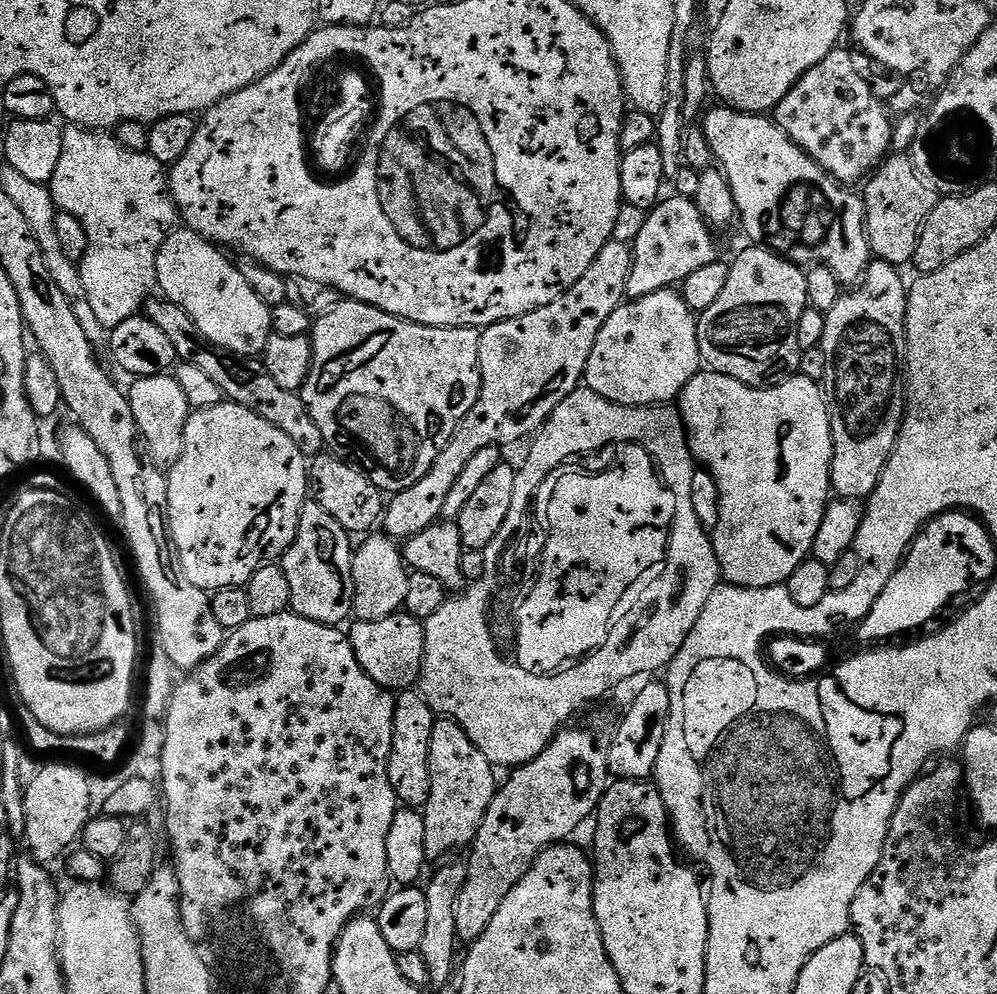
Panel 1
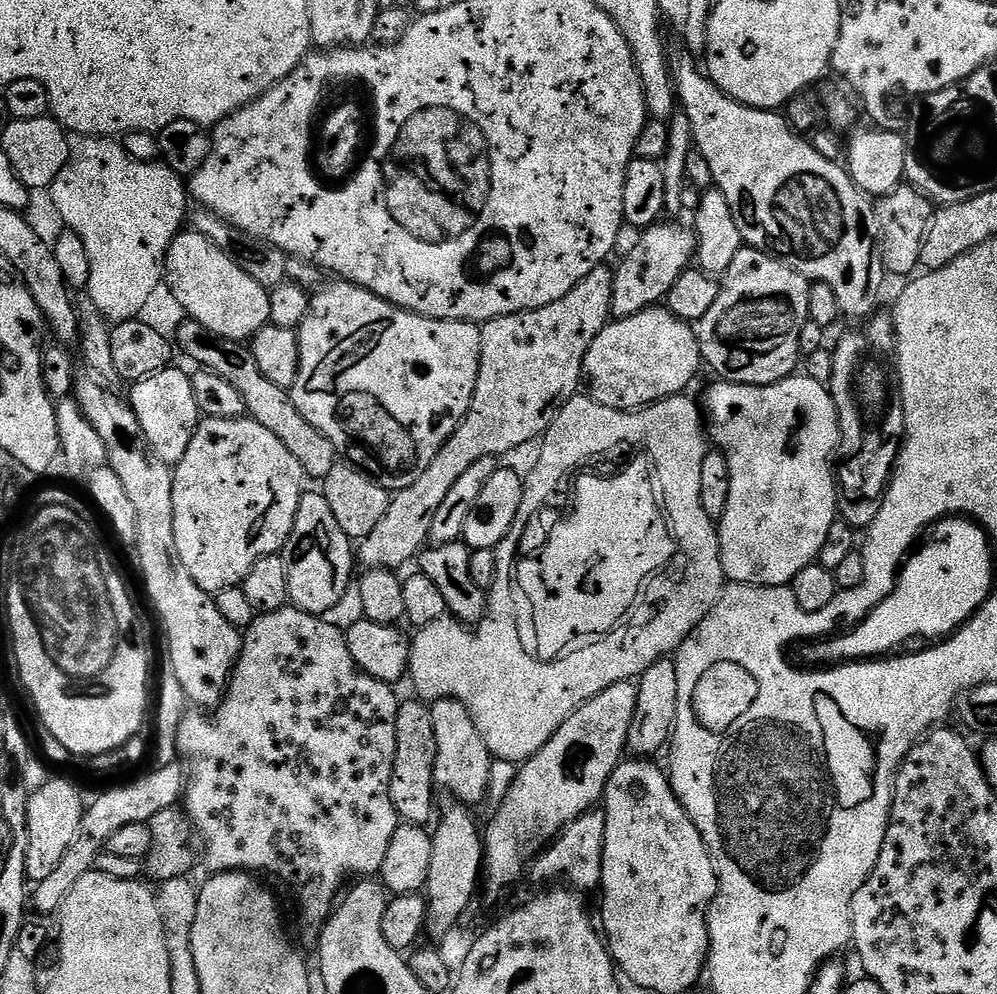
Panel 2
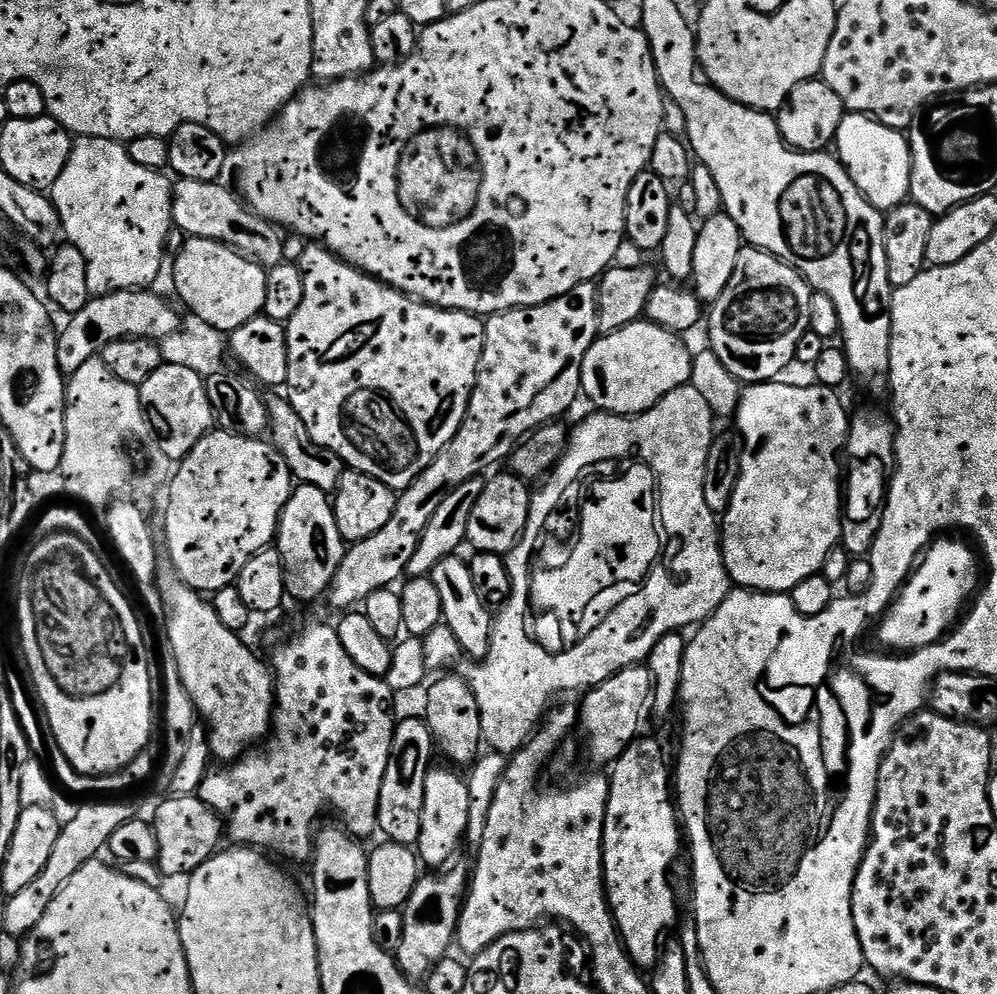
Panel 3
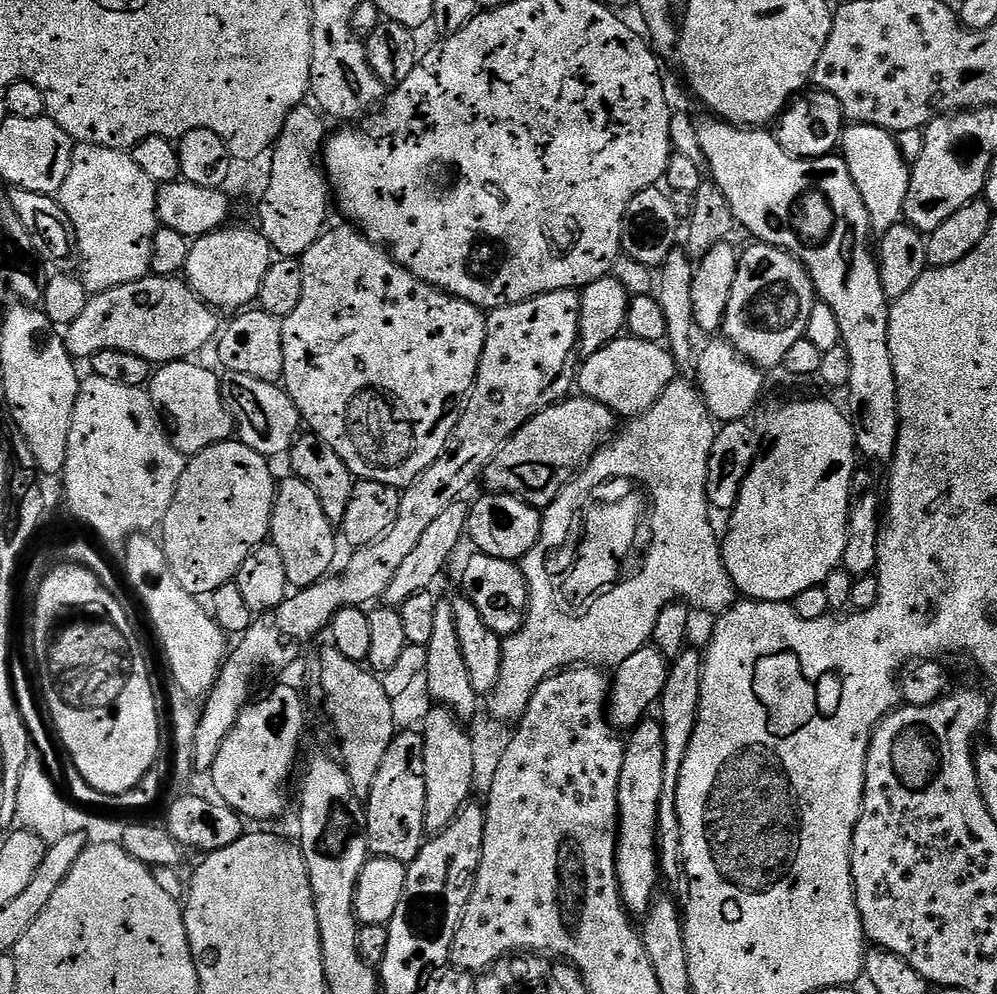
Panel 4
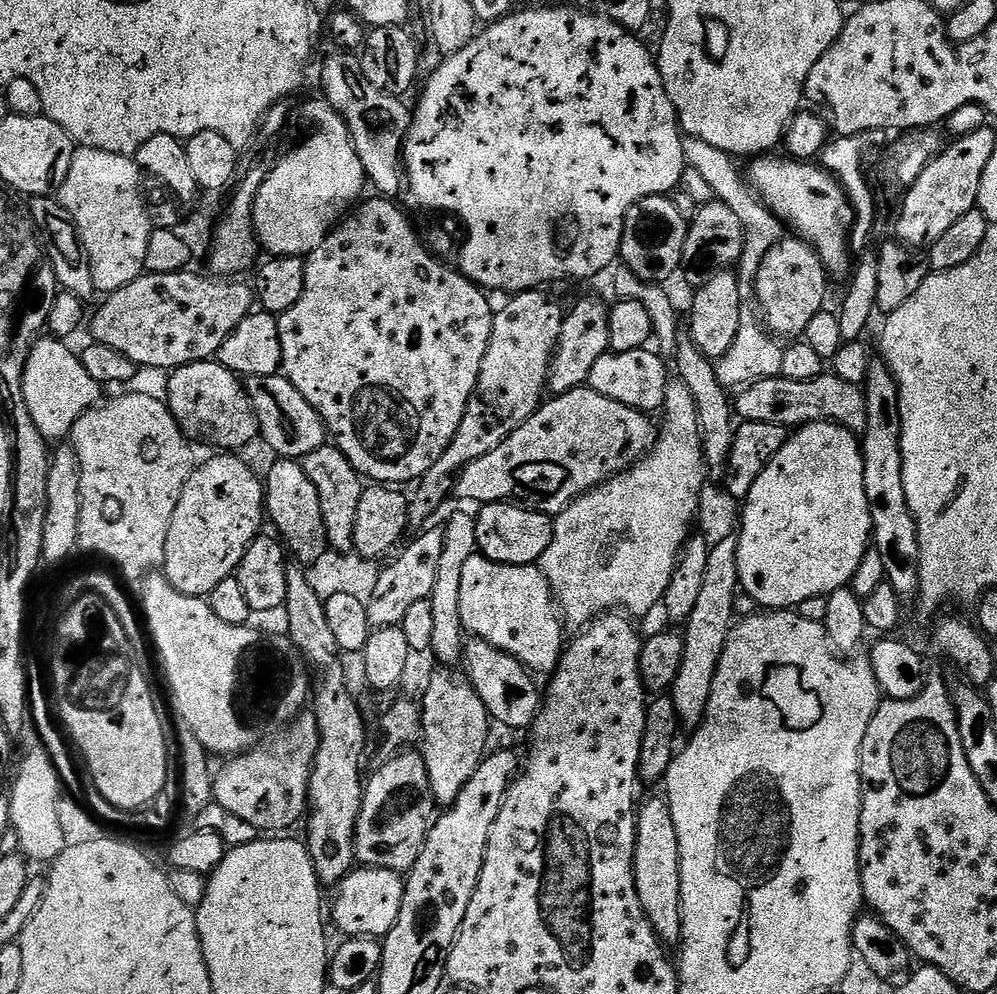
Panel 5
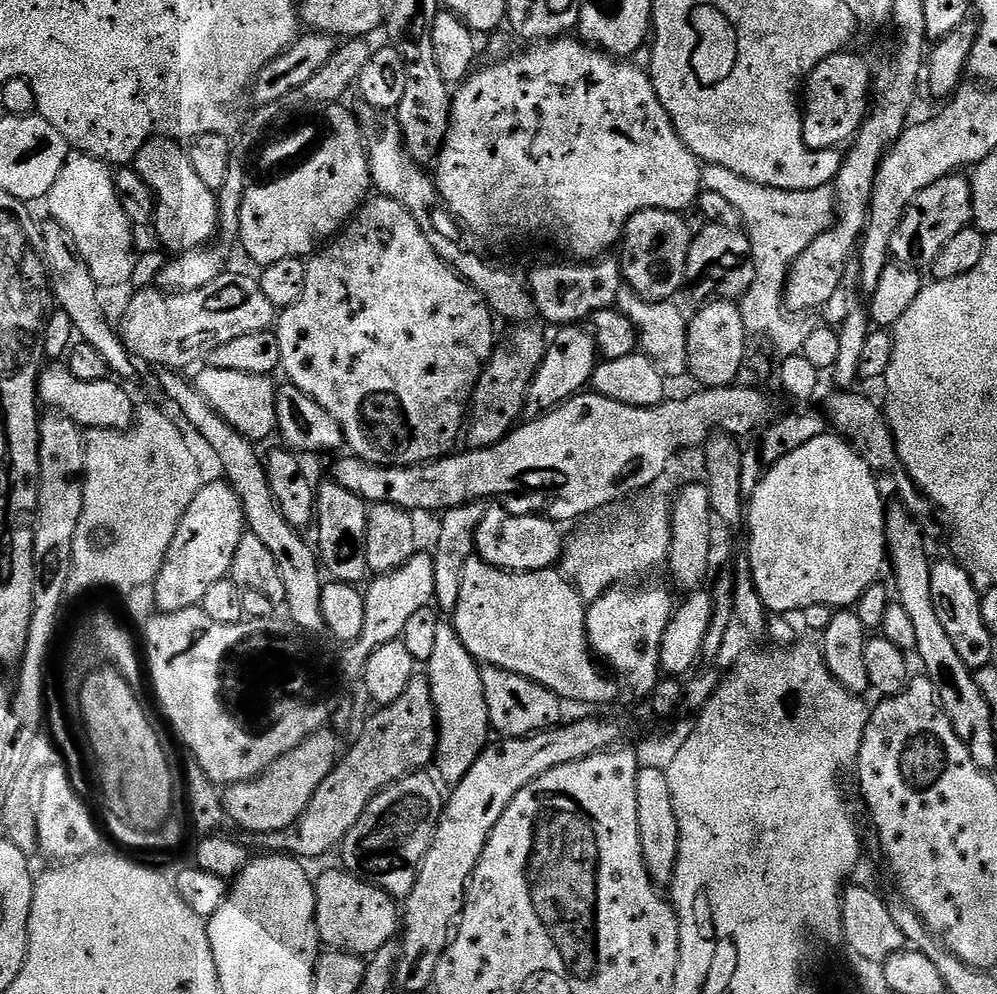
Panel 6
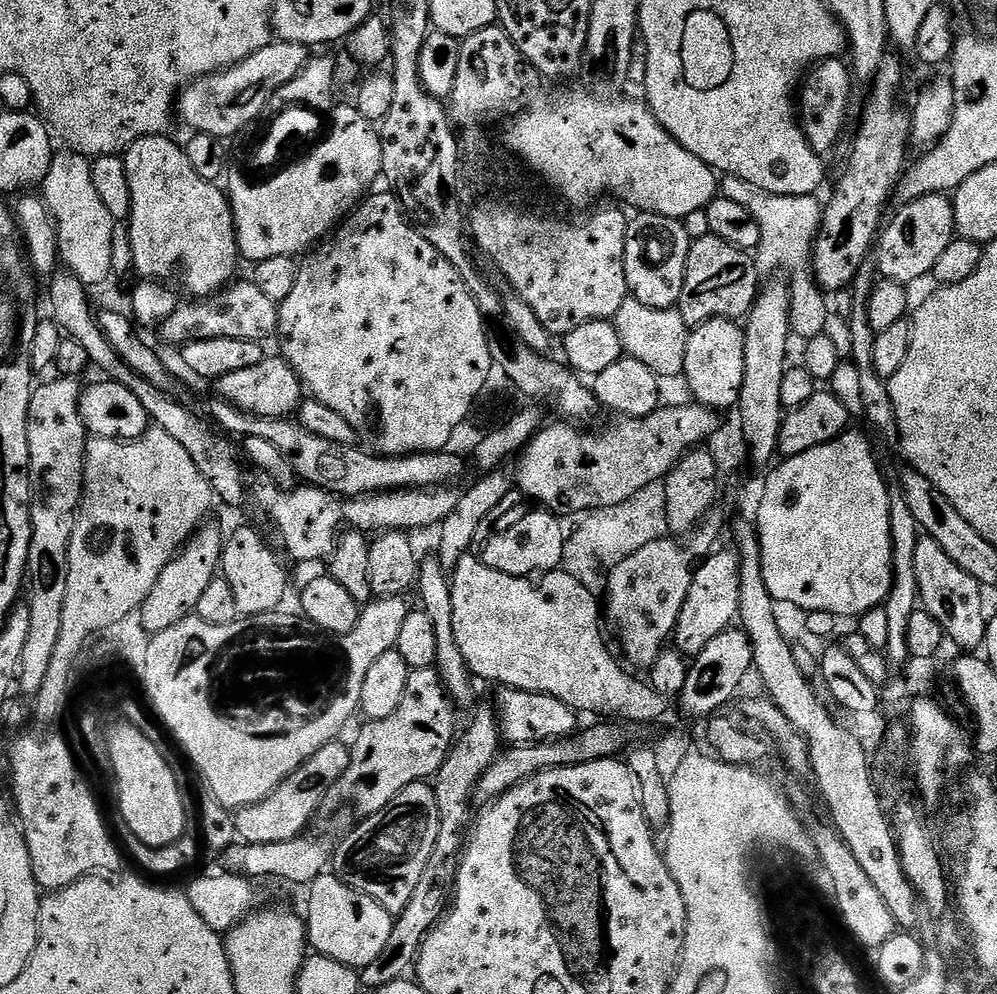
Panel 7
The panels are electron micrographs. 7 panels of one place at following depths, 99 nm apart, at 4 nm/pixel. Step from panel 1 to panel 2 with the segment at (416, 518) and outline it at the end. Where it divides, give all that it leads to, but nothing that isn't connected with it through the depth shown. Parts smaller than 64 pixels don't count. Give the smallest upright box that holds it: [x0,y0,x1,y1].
[358,266,614,570]

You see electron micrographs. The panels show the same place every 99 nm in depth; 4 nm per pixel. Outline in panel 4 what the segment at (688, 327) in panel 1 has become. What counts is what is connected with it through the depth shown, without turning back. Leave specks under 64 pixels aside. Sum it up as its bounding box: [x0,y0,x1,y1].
[578,334,678,418]

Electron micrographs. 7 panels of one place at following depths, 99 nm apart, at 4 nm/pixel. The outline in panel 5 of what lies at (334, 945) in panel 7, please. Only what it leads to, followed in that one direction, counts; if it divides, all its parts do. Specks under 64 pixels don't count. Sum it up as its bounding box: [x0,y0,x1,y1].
[330,867,405,938]

